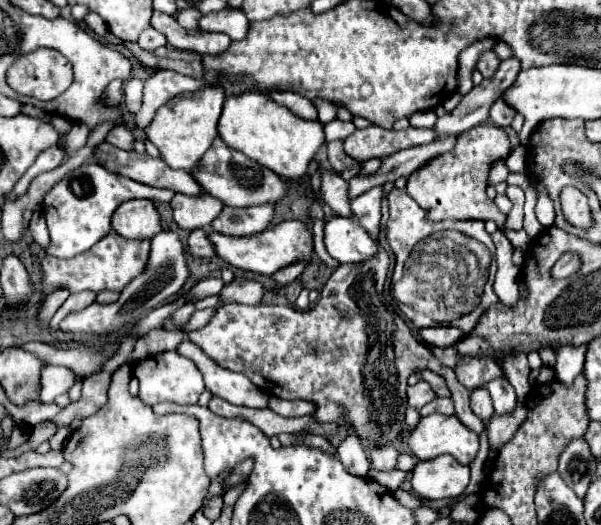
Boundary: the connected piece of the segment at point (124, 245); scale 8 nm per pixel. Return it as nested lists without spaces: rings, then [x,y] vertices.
[[[111,231],[107,237],[95,243],[95,247],[91,247],[83,255],[77,255],[71,259],[55,259],[47,255],[43,261],[43,287],[45,287],[43,293],[47,297],[57,287],[63,287],[63,285],[69,287],[71,293],[79,293],[85,289],[95,293],[103,289],[123,291],[123,287],[145,269],[147,253],[149,253],[149,241],[123,239],[121,235],[117,235],[117,231]]]

